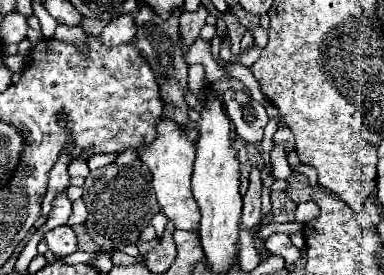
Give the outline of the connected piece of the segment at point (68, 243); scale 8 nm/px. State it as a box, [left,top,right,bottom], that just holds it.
[45,226,77,256]

